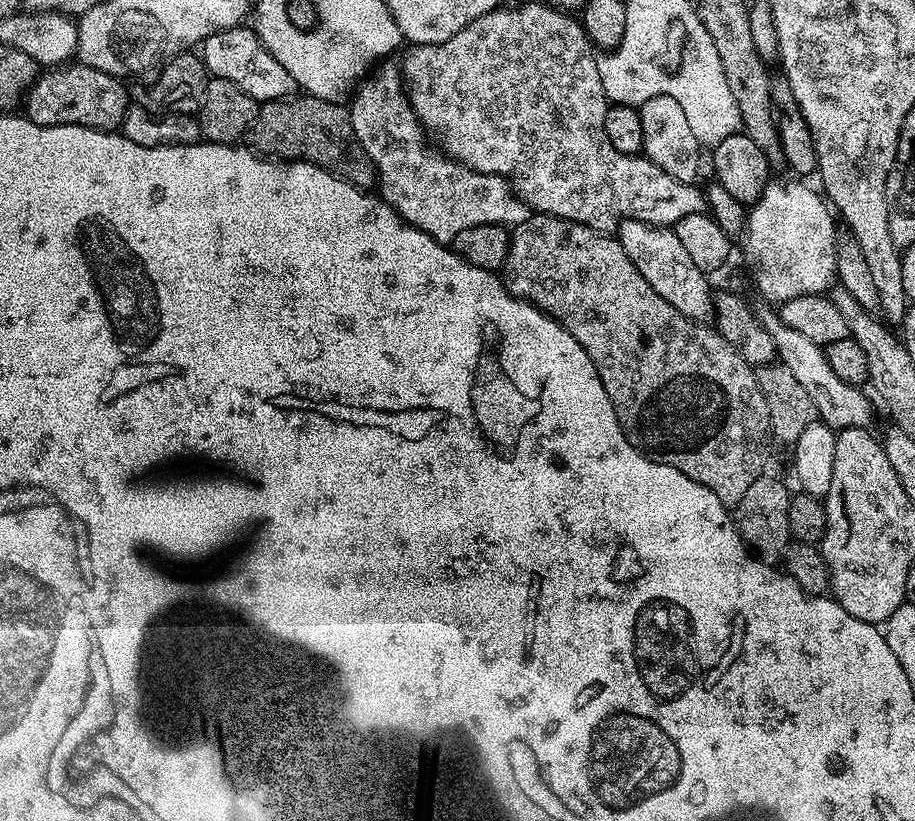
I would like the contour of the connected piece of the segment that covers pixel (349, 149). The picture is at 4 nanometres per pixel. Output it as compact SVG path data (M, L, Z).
M297 94L286 100L265 100L260 104L260 113L254 118L246 140L265 158L281 162L305 160L365 190L377 183L376 168L366 150L362 150L354 134L352 113L343 103L335 104L307 94Z

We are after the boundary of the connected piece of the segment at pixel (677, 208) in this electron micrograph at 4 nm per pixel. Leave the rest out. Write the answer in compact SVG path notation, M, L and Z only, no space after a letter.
M547 3L544 4L524 4L521 8L501 6L495 8L493 12L482 14L482 18L458 30L458 34L454 34L454 38L446 38L446 42L417 44L409 47L407 49L409 52L404 56L404 64L402 63L402 75L408 101L412 104L412 109L416 111L421 124L431 135L433 132L434 135L444 139L443 151L453 160L459 160L461 164L476 168L479 172L504 177L518 193L520 199L536 214L557 216L563 220L576 220L599 232L612 234L617 231L618 221L621 218L640 220L644 224L674 226L679 220L686 218L686 214L698 214L705 211L705 193L696 184L678 182L670 178L666 170L654 166L654 162L650 162L643 154L627 156L614 150L614 146L610 146L610 138L606 138L606 110L610 106L610 101L602 90L602 82L598 78L596 65L597 57L592 56L594 48L587 34L584 33L584 25L577 17L576 20L572 17L575 15L567 14Z

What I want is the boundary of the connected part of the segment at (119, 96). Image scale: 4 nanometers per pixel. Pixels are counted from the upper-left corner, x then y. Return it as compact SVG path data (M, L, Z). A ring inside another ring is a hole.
M79 62L56 66L41 71L28 89L26 115L38 126L86 126L99 132L111 132L123 125L124 115L130 106L124 84L123 79Z

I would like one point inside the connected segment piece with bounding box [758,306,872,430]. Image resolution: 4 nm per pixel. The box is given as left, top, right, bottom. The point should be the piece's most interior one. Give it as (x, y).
(840, 405)

